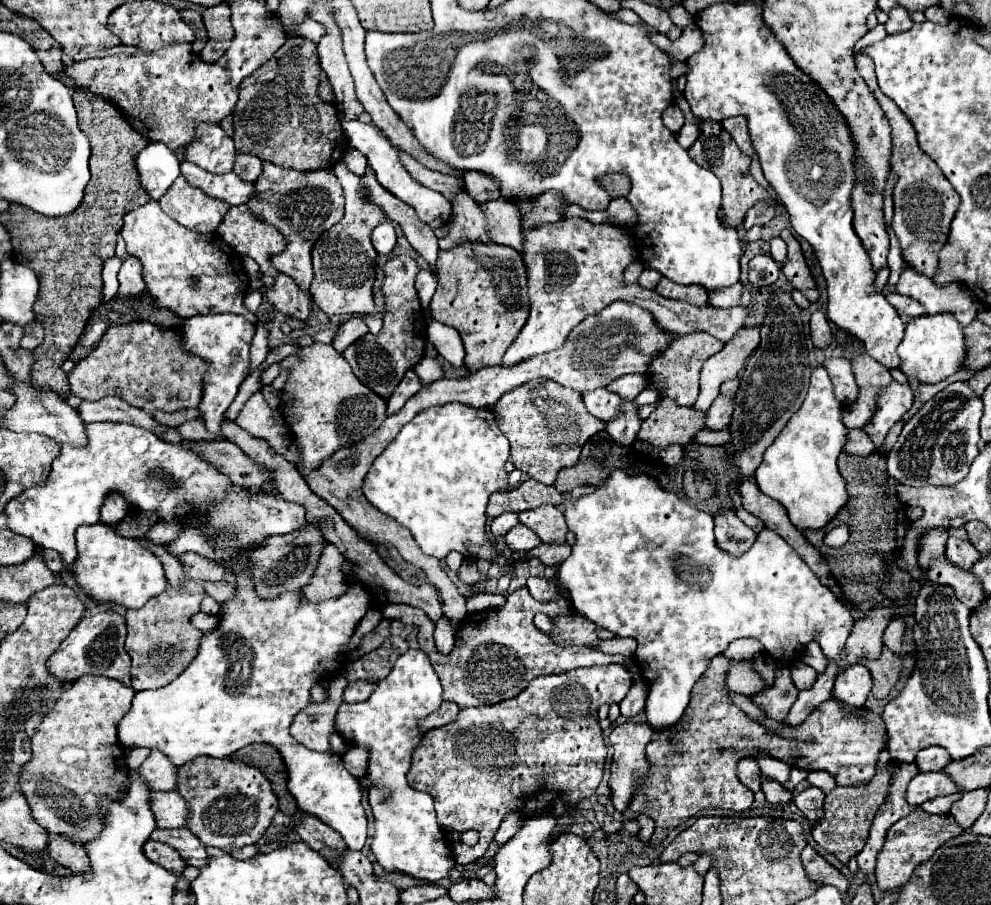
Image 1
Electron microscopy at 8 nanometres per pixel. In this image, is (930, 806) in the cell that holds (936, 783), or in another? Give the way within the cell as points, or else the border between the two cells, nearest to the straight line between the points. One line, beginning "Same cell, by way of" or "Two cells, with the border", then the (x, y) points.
Two cells, with the border (919, 806), (921, 805), (921, 803), (929, 801), (929, 799), (934, 799), (935, 797), (940, 797), (941, 795), (962, 792)

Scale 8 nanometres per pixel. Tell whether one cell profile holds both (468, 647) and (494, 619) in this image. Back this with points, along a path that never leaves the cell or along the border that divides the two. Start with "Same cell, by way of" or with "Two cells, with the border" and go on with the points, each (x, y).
Same cell, by way of (485, 636)

